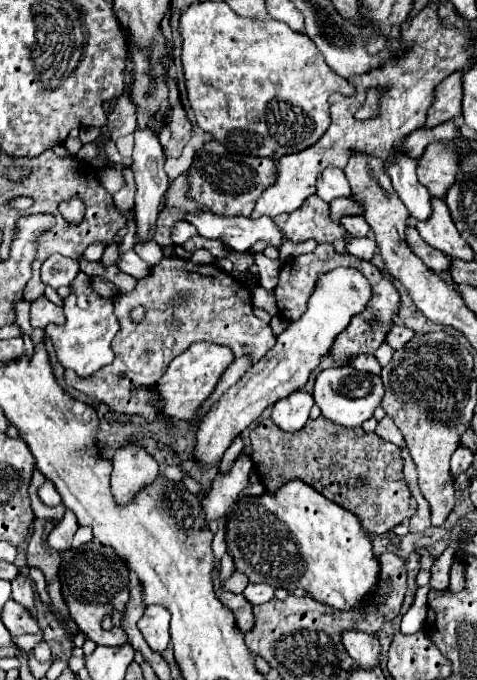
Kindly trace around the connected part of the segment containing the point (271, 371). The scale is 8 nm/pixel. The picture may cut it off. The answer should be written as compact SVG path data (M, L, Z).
M340 267L318 275L316 289L308 301L308 311L298 321L286 327L286 331L278 337L276 345L258 363L254 363L236 385L232 385L218 401L214 401L210 411L198 423L196 463L200 463L202 467L218 465L232 439L240 435L240 431L244 431L248 425L252 425L266 407L288 397L296 389L302 389L310 373L330 351L338 333L348 327L354 315L364 311L370 297L372 287L358 269Z

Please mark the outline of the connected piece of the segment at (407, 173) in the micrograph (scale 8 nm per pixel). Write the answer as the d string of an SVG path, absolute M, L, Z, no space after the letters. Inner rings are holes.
M398 155L388 165L388 175L392 179L392 185L402 199L402 203L408 207L410 221L428 221L432 215L432 197L424 185L416 179L416 159Z

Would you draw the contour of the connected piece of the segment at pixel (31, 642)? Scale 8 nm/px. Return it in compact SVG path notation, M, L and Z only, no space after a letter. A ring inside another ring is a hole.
M41 630L34 635L18 635L18 637L12 637L12 641L16 641L16 645L20 645L20 649L24 649L24 651L32 651L34 645L43 640Z

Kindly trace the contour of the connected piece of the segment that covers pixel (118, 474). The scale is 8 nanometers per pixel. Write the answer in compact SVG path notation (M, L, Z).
M136 441L116 449L114 471L112 471L112 493L120 505L128 503L136 491L152 483L158 475L158 463L154 457Z

